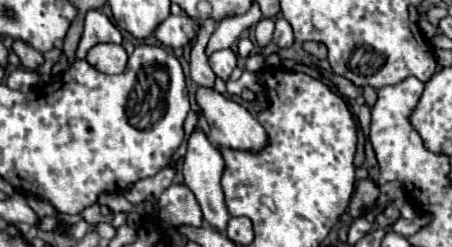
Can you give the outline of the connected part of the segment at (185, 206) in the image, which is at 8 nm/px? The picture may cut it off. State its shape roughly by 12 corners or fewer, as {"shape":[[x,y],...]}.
{"shape":[[187,186],[159,196],[159,220],[173,228],[201,228],[201,208]]}

